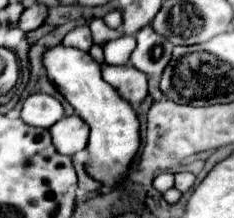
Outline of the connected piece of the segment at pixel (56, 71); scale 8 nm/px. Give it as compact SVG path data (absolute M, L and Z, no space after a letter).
M57 45L55 49L49 49L43 57L45 69L49 73L49 81L57 85L57 91L69 101L69 105L75 109L75 113L89 125L89 159L85 161L85 171L91 179L107 185L113 181L113 185L121 183L129 175L129 165L133 163L141 137L139 137L139 119L135 115L135 109L119 97L119 93L101 79L101 67L91 59L89 53Z

